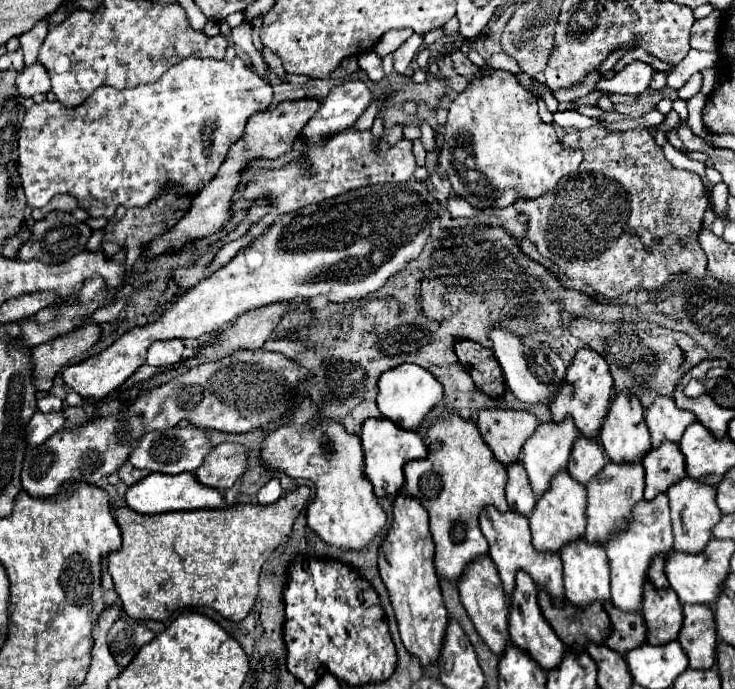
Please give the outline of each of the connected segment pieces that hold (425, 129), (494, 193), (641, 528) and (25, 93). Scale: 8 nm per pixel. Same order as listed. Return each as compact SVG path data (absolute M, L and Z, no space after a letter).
M420 121L420 123L418 123L418 127L420 127L420 141L422 141L423 146L426 147L426 151L434 149L436 144L432 127L430 127L426 121Z
M498 69L494 75L472 79L472 81L468 83L468 87L466 87L464 91L460 91L460 93L456 95L456 99L452 101L452 105L450 105L448 121L446 121L446 125L444 125L444 145L442 145L442 151L440 151L440 167L446 171L446 175L448 175L450 183L452 183L452 187L454 187L454 191L456 191L462 199L466 199L472 207L476 207L476 209L488 209L488 207L490 207L490 209L502 209L502 207L508 207L508 205L512 205L516 199L522 199L522 197L532 197L532 199L534 199L534 197L540 197L540 195L552 191L552 189L556 187L556 183L558 183L564 175L576 171L578 165L580 165L580 161L582 161L582 153L580 153L580 151L574 151L574 149L564 149L564 147L560 145L560 141L558 141L558 137L556 137L554 125L552 125L552 123L544 123L544 121L538 117L536 97L534 97L530 91L526 91L526 89L518 83L516 75L510 73L510 71Z
M662 493L654 501L640 501L632 515L634 515L634 521L630 525L630 531L612 539L606 547L606 553L610 561L610 587L612 587L614 607L618 607L624 613L642 613L644 577L648 573L650 561L658 555L664 555L666 559L674 553L668 497Z
M34 63L30 67L24 67L16 79L16 87L22 97L34 97L36 93L48 93L50 91L50 77L42 63Z

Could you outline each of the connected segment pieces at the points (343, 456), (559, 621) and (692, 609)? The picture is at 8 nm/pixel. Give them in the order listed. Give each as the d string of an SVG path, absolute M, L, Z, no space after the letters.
M304 399L294 413L294 423L280 427L278 431L270 433L264 439L262 459L276 471L288 469L290 477L304 477L316 485L316 499L306 509L306 521L310 531L316 537L320 537L326 545L334 549L344 549L344 551L366 551L372 539L384 529L386 513L380 507L378 499L374 497L372 485L364 475L364 457L362 457L360 437L346 433L342 423L336 423L336 421L316 423L316 407L312 405L312 401Z
M546 593L538 595L540 609L558 635L558 639L574 653L582 653L588 643L602 645L610 635L610 619L602 605L590 605L590 609L554 609Z
M706 605L684 607L684 625L678 635L678 643L688 655L690 669L712 669L716 663L716 621L714 613Z

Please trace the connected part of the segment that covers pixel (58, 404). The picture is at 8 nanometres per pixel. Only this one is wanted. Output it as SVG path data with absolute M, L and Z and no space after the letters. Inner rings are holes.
M48 395L48 397L44 397L44 399L38 401L38 409L40 409L42 413L62 411L62 407L64 407L64 401L60 401L58 397L52 397L52 395Z

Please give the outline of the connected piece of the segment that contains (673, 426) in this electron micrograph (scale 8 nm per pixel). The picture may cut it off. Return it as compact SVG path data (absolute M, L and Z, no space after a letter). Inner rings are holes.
M656 397L646 411L646 425L652 435L652 447L660 447L664 441L680 443L688 425L696 423L694 413L682 411L670 397Z

